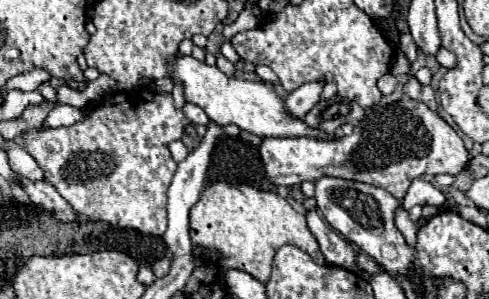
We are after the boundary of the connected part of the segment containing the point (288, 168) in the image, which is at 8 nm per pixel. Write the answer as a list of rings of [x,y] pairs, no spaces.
[[[400,99],[392,105],[376,105],[348,137],[338,141],[316,141],[308,137],[274,137],[262,139],[260,157],[266,175],[274,185],[300,185],[302,181],[316,181],[324,175],[352,179],[370,183],[374,187],[386,189],[392,197],[400,201],[394,223],[408,241],[416,243],[418,225],[410,219],[410,213],[402,207],[406,191],[412,179],[420,175],[448,173],[452,177],[460,175],[468,165],[468,151],[458,137],[458,133],[434,111],[430,111],[422,101]]]

